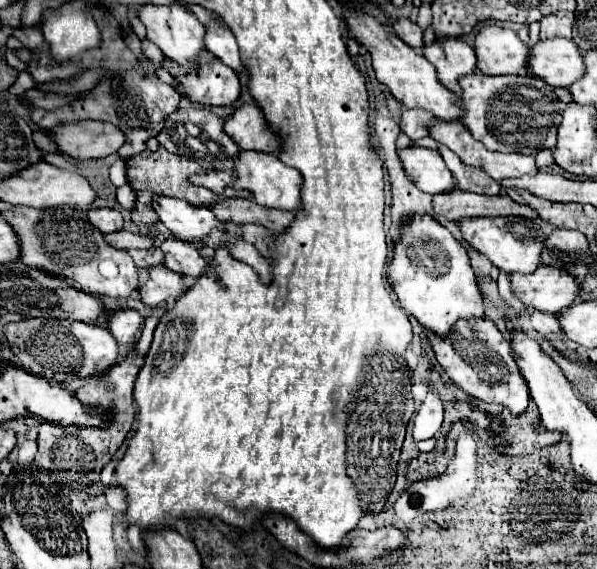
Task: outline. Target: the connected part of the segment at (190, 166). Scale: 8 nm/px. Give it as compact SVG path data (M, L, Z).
M159 147L157 151L143 151L139 155L133 155L127 159L127 181L135 191L135 207L131 209L131 219L137 227L151 227L157 223L157 213L153 211L151 203L155 195L169 195L169 197L177 197L177 199L185 199L193 205L203 205L203 207L211 207L213 203L219 201L219 197L203 187L195 187L189 183L189 175L191 173L199 173L201 167L197 163L193 163L191 159L181 159L179 155L173 155L169 151L165 151L165 147Z

